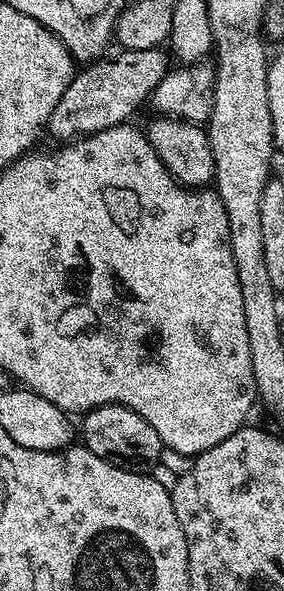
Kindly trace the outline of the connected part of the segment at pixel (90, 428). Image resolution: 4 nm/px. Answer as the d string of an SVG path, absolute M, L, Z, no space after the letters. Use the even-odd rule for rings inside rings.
M109 403L85 412L81 419L81 446L96 453L96 457L100 457L120 469L143 473L149 472L161 460L163 446L160 437L156 433L156 429L152 429L152 425L148 425L148 421L144 421L144 417L140 417L140 413L119 403Z

